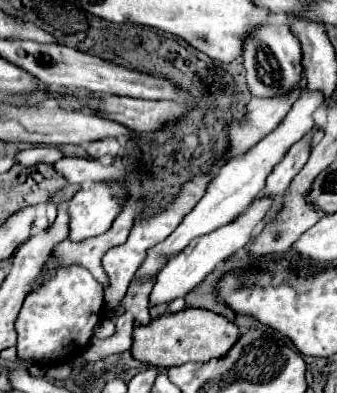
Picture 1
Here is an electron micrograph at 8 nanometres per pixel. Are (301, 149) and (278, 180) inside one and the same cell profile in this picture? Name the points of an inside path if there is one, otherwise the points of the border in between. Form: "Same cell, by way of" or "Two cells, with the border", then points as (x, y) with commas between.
Same cell, by way of (281, 171)

